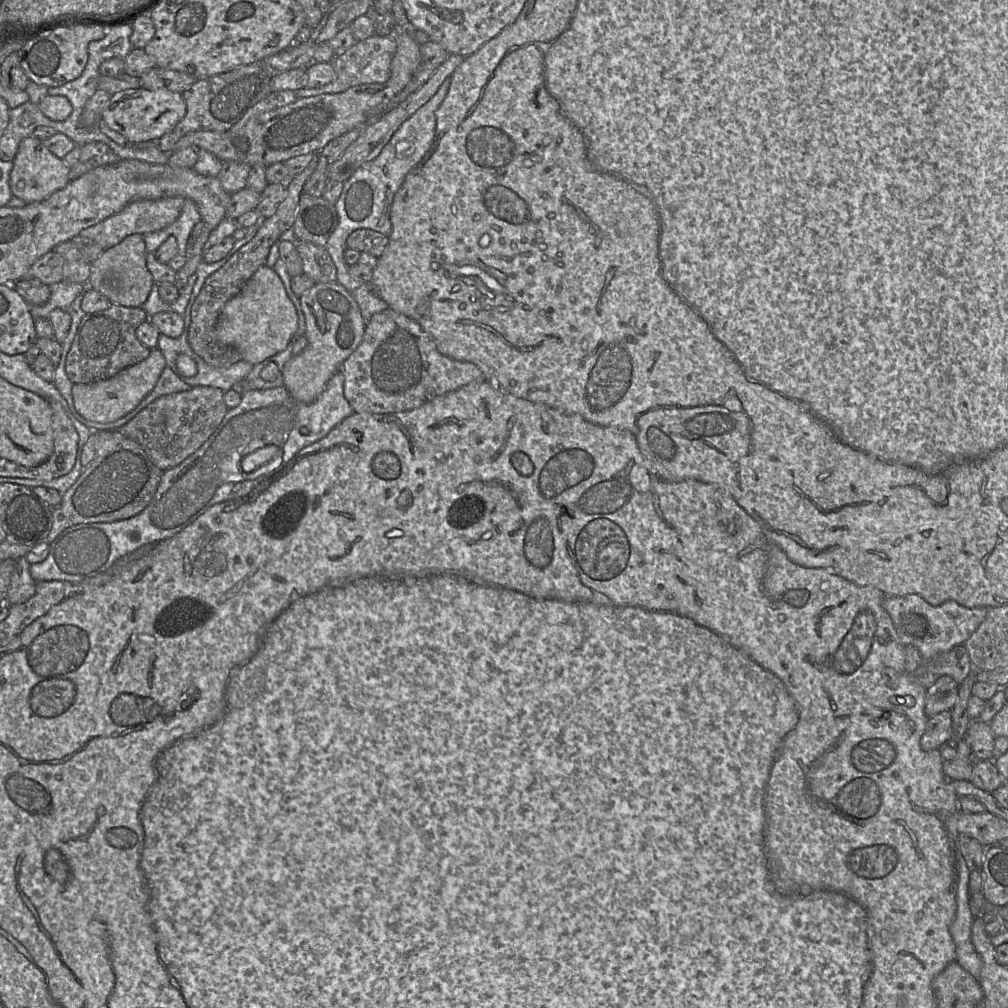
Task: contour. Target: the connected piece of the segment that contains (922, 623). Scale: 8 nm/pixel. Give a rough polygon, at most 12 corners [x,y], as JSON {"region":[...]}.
{"region":[[918,594],[882,602],[924,661],[962,645],[991,607]]}

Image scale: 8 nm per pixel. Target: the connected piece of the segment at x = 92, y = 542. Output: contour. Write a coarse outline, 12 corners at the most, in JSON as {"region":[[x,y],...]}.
{"region":[[244,392],[125,520],[78,524],[30,565],[80,583],[248,495],[355,413],[312,403]]}

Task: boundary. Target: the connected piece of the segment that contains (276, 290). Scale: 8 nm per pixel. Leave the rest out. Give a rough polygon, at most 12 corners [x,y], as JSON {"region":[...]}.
{"region":[[265,265],[225,304],[216,339],[252,365],[283,351],[297,312]]}

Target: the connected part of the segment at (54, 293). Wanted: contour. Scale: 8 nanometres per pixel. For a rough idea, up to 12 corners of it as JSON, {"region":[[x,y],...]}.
{"region":[[61,281],[49,285],[43,305],[29,305],[35,318],[45,318],[55,308],[69,312],[87,284]]}

